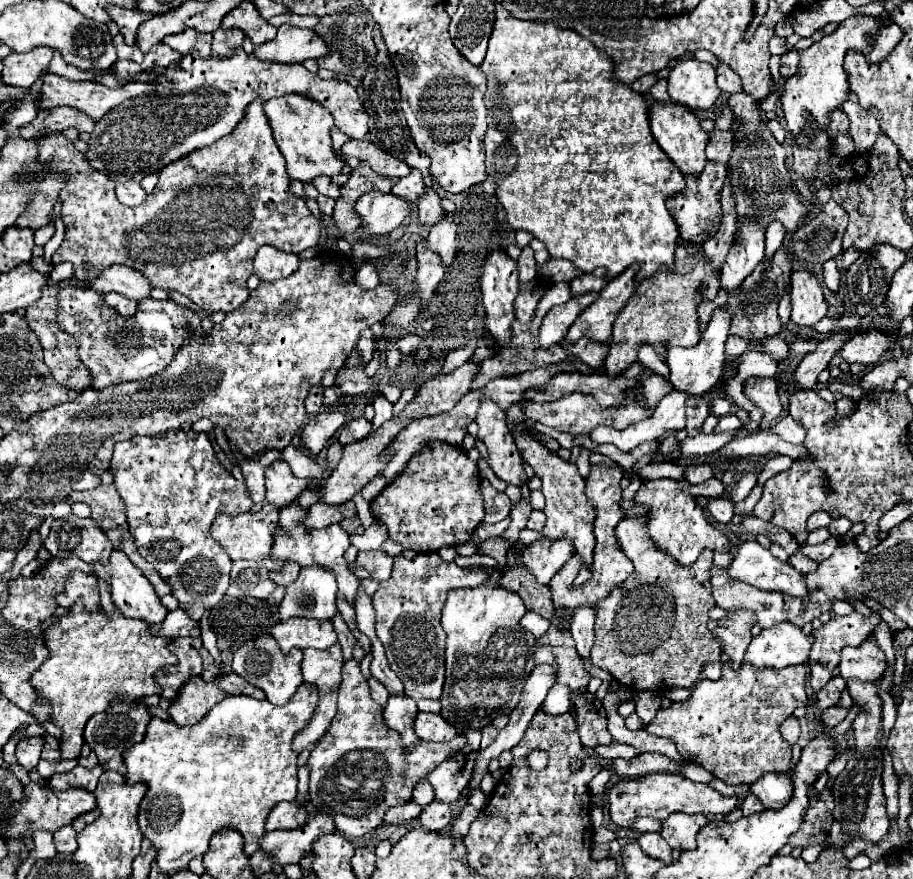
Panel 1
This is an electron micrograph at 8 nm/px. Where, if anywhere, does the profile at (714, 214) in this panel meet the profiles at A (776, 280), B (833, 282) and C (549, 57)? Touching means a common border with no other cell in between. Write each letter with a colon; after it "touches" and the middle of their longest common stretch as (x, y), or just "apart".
A: apart
B: apart
C: touches (670, 211)

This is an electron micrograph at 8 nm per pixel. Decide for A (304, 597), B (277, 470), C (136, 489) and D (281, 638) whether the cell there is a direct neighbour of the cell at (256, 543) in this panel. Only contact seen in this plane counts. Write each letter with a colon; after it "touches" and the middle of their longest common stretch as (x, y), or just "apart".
A: apart
B: touches (272, 504)
C: touches (215, 539)
D: apart

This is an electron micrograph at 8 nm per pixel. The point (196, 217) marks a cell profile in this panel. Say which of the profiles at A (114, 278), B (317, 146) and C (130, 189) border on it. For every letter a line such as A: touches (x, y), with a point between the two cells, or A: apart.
A: touches (125, 266)
B: touches (275, 142)
C: touches (126, 204)

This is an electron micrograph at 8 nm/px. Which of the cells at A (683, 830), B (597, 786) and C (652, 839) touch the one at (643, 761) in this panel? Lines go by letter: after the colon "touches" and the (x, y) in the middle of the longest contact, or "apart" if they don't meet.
A: apart
B: touches (611, 769)
C: apart

